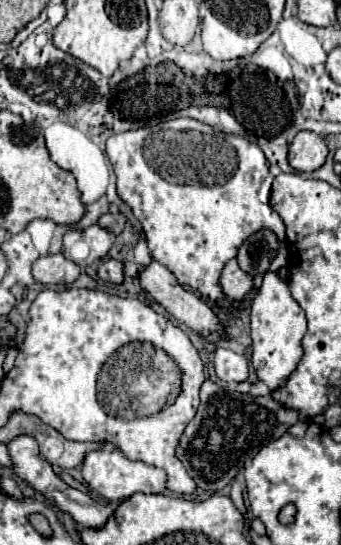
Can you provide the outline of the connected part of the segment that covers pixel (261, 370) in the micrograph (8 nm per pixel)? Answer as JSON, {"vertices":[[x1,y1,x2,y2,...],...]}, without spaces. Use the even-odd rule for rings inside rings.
{"vertices":[[268,272,264,276,264,282,260,286,258,296,252,300,252,366,256,368,256,376,260,382,264,382,272,392,286,386,288,376,296,370,300,358,302,358,302,338,306,334,306,318,298,302,290,296,290,288,284,280,280,280,274,272]]}

